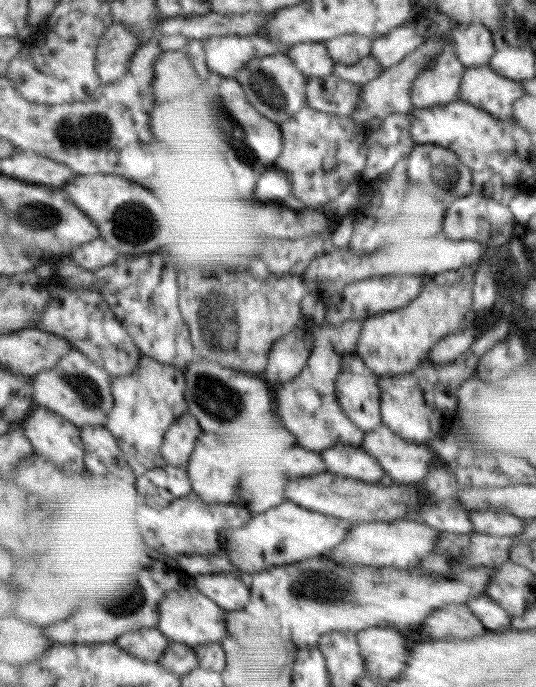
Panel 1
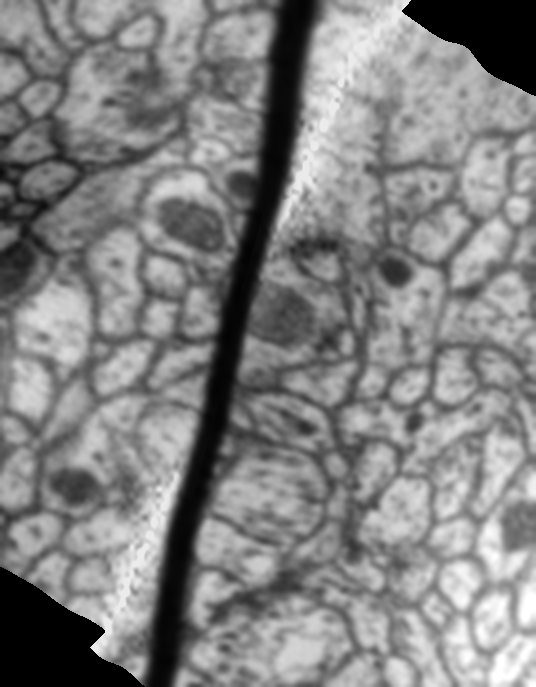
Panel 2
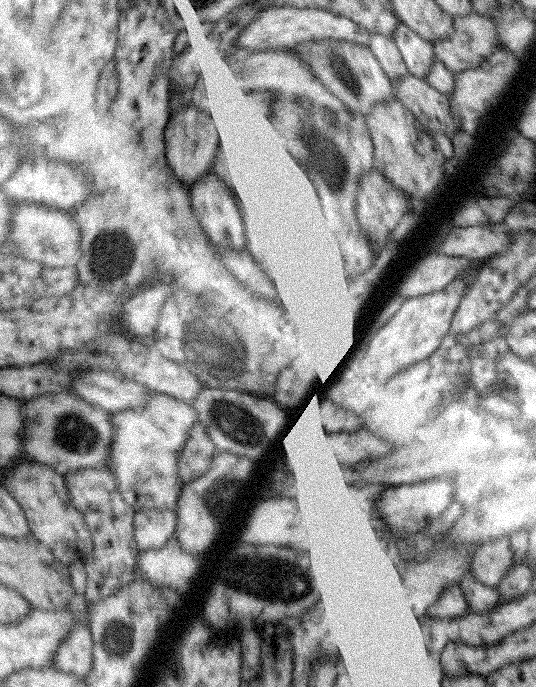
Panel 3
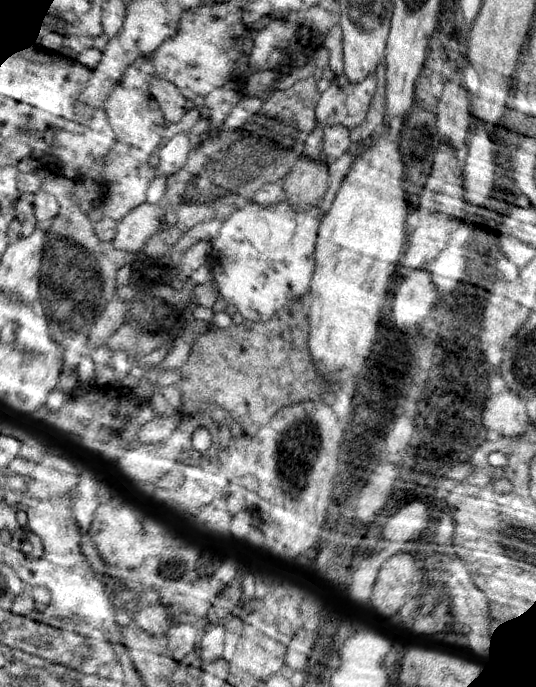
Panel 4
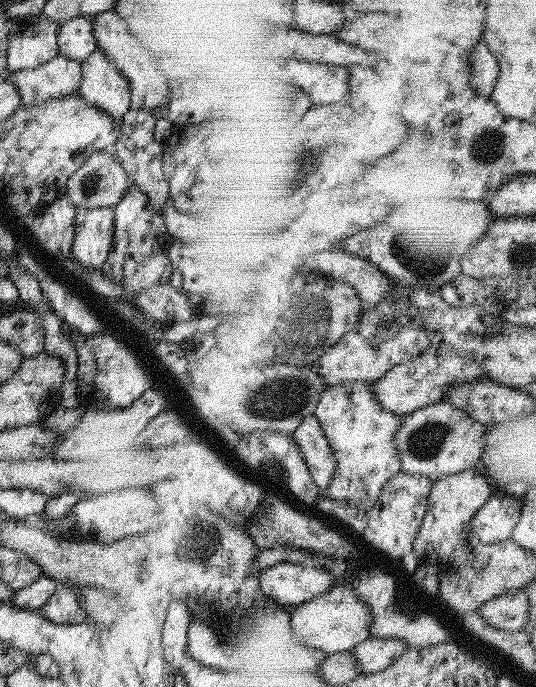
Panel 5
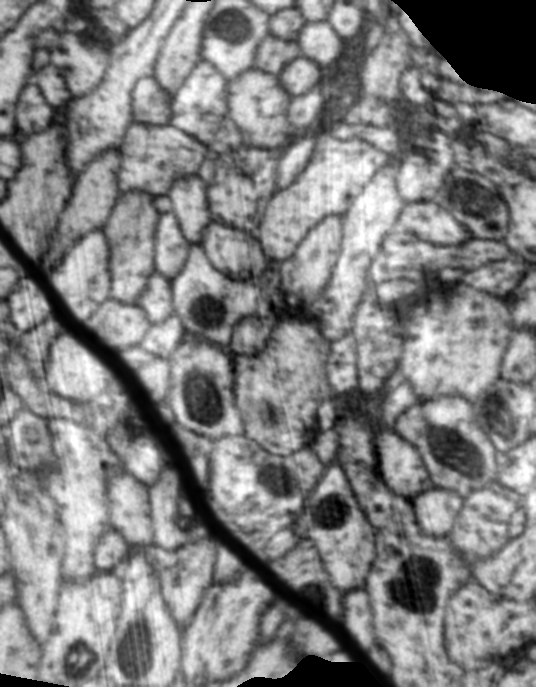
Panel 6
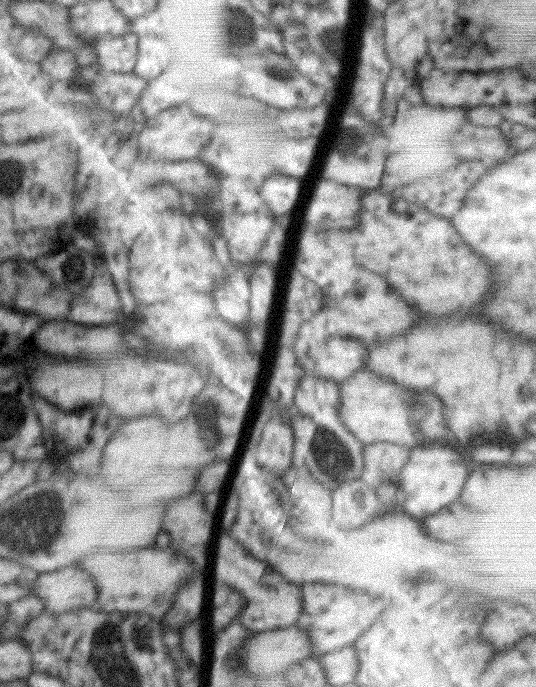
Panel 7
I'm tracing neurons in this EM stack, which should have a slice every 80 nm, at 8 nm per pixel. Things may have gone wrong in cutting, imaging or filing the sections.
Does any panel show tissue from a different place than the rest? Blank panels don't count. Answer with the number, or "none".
4

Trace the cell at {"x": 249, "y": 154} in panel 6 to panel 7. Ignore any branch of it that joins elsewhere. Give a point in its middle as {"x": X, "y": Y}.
{"x": 134, "y": 451}

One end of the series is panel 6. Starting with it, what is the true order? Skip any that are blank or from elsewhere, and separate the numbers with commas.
6, 1, 5, 3, 2, 7

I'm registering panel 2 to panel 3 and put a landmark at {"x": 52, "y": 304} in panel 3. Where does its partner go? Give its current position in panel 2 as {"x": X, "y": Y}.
{"x": 371, "y": 203}

